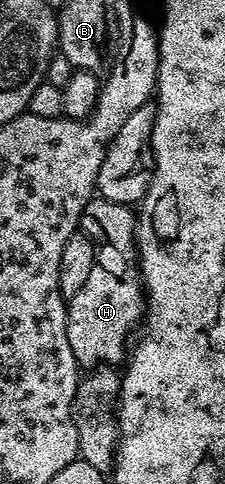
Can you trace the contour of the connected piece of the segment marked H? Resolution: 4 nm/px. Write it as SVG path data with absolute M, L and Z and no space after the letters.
M95 197L84 209L80 230L94 243L94 264L88 281L84 281L84 289L68 300L68 345L72 345L79 368L118 365L127 358L130 330L143 322L146 313L146 297L138 270L136 215L127 204Z

